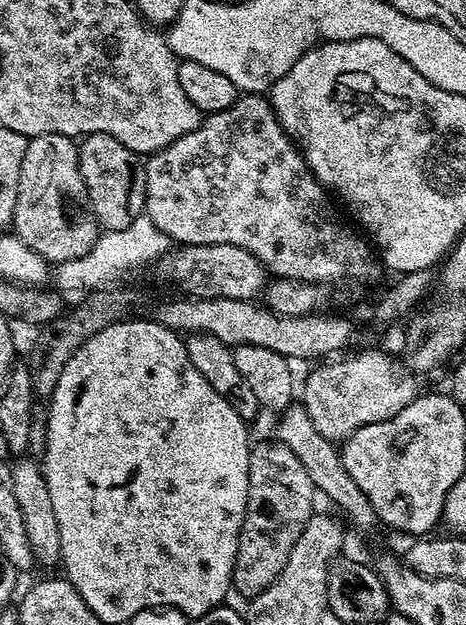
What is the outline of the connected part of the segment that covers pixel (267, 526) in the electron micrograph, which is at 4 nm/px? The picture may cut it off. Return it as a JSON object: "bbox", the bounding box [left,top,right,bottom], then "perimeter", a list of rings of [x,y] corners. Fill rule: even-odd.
{"bbox":[231,438,315,598],"perimeter":[[[270,438],[250,447],[249,497],[235,554],[231,585],[234,593],[238,592],[244,598],[258,596],[279,578],[279,574],[283,574],[283,566],[287,566],[287,558],[291,558],[299,534],[303,534],[314,514],[313,496],[315,489],[303,462],[299,462],[287,446]]]}

